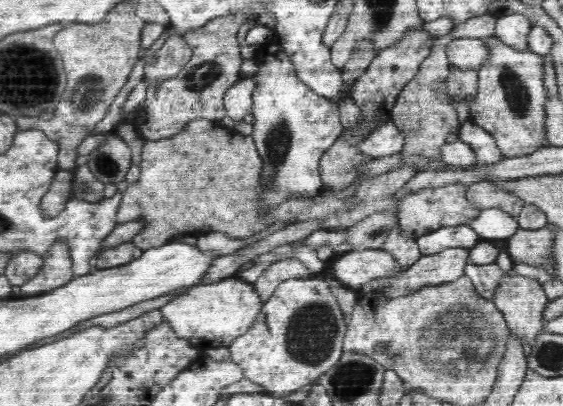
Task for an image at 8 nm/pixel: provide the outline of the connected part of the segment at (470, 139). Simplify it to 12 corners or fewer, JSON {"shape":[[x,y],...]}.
{"shape":[[470,119],[459,140],[470,146],[475,163],[492,165],[508,158],[496,136]]}

